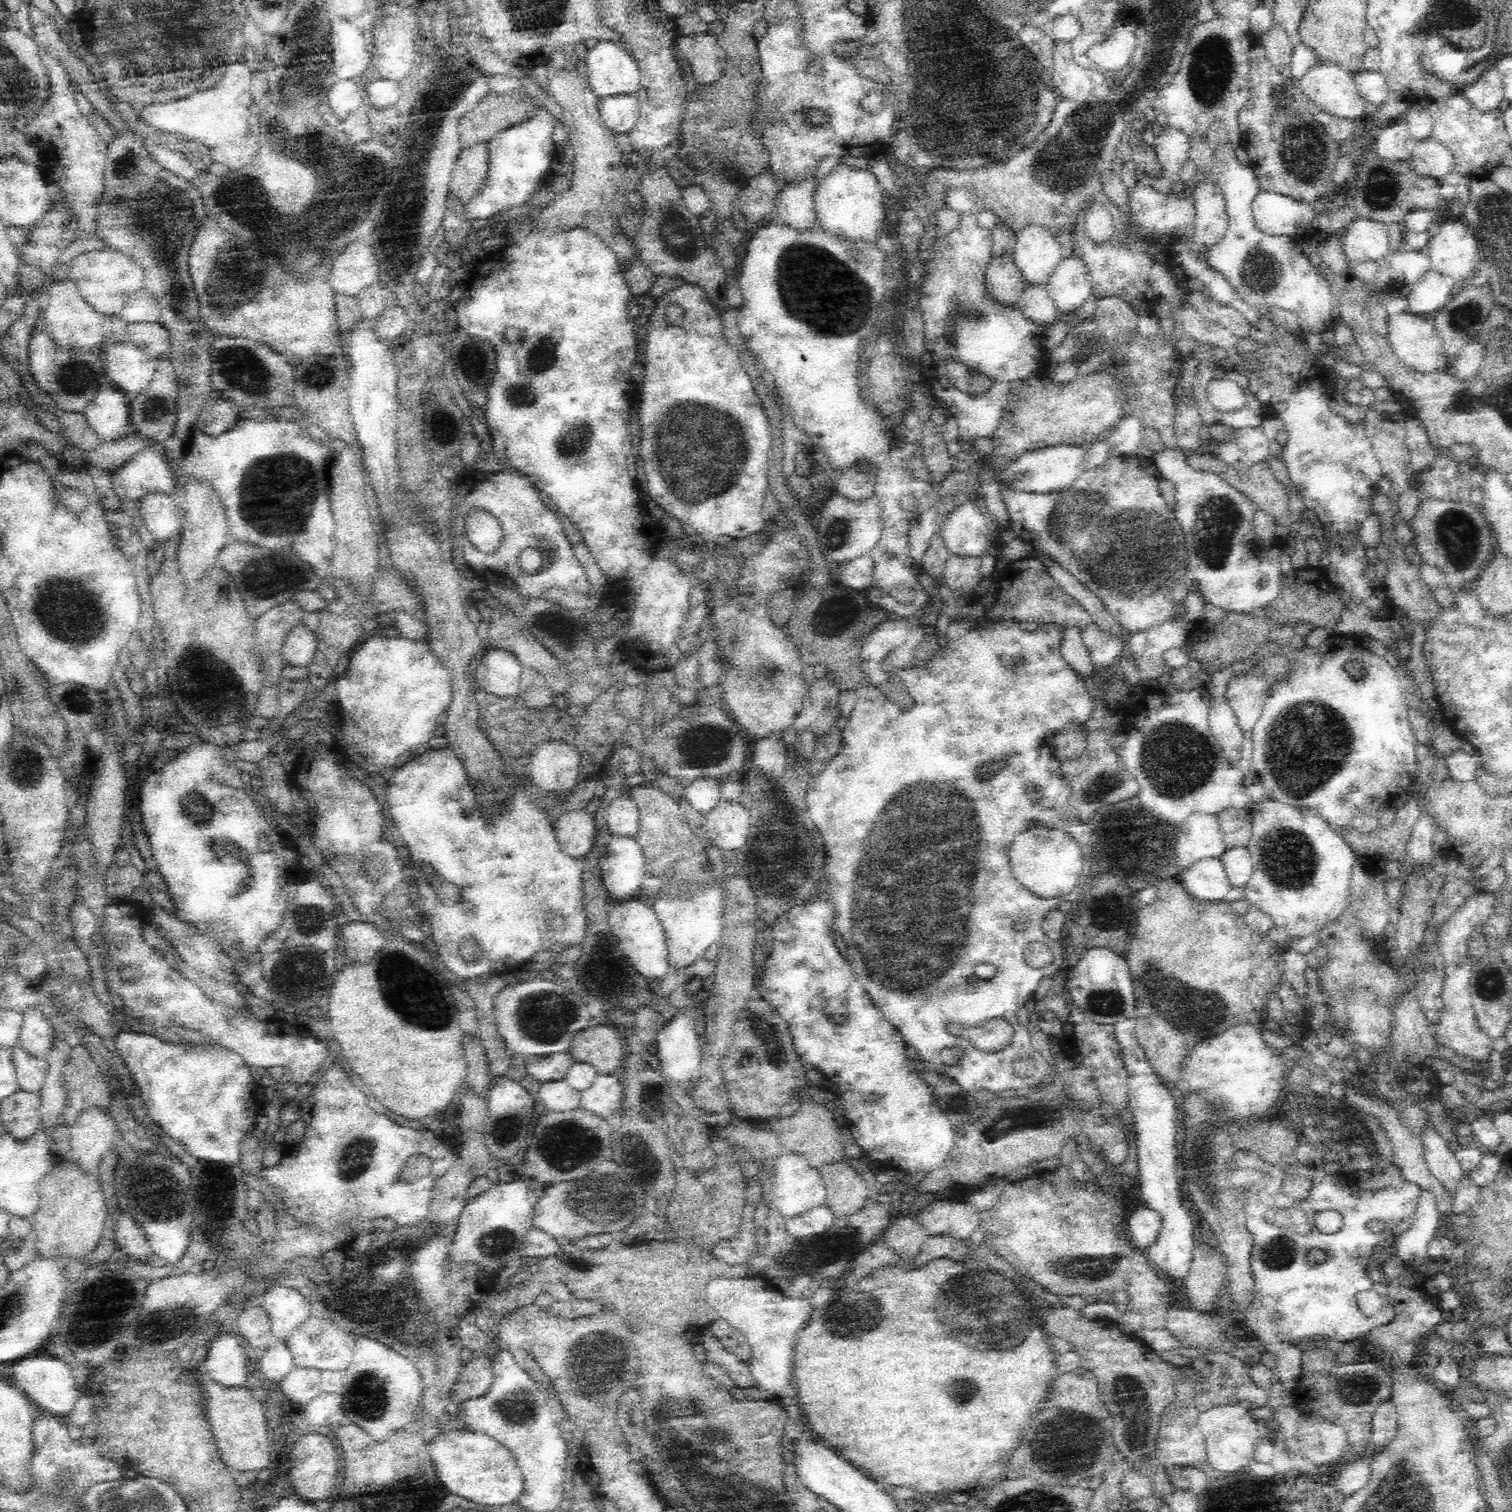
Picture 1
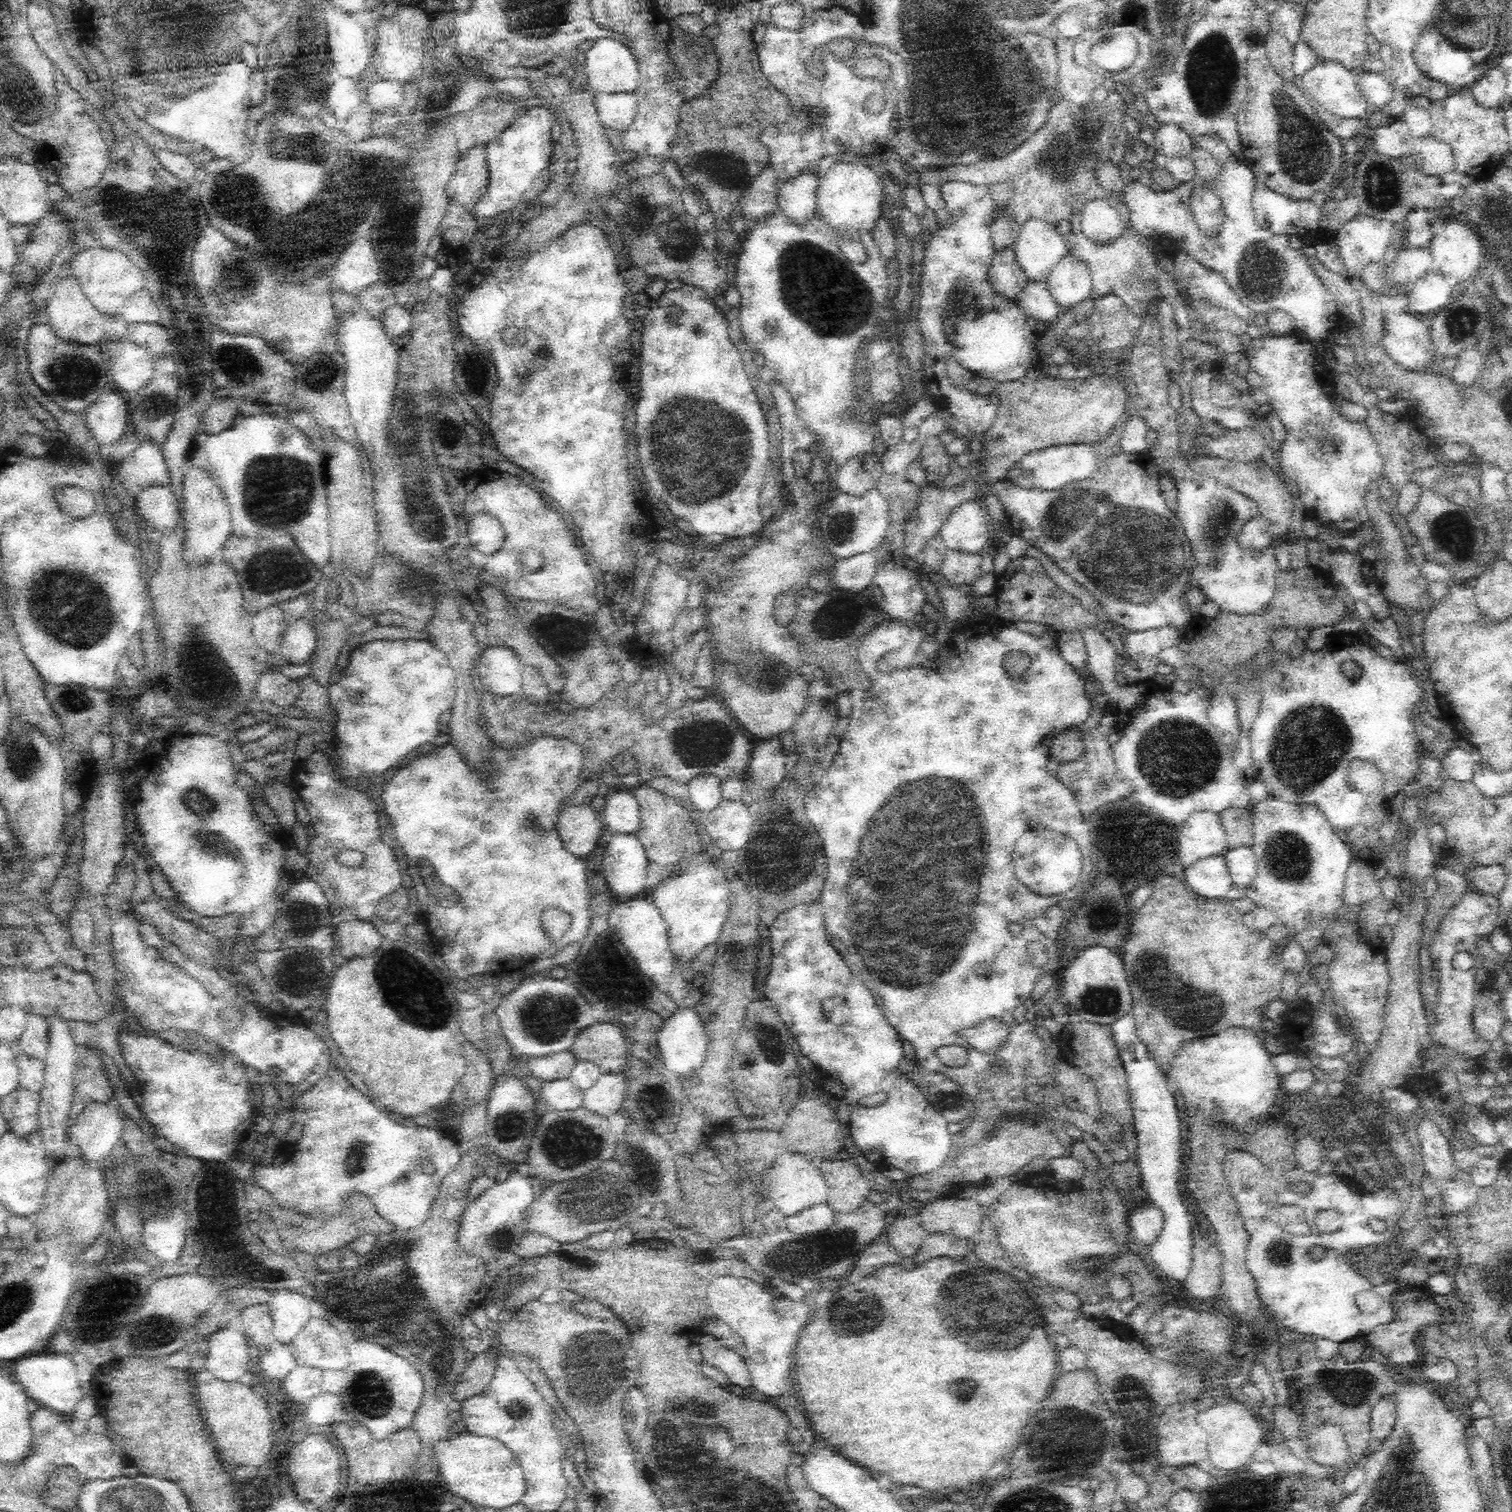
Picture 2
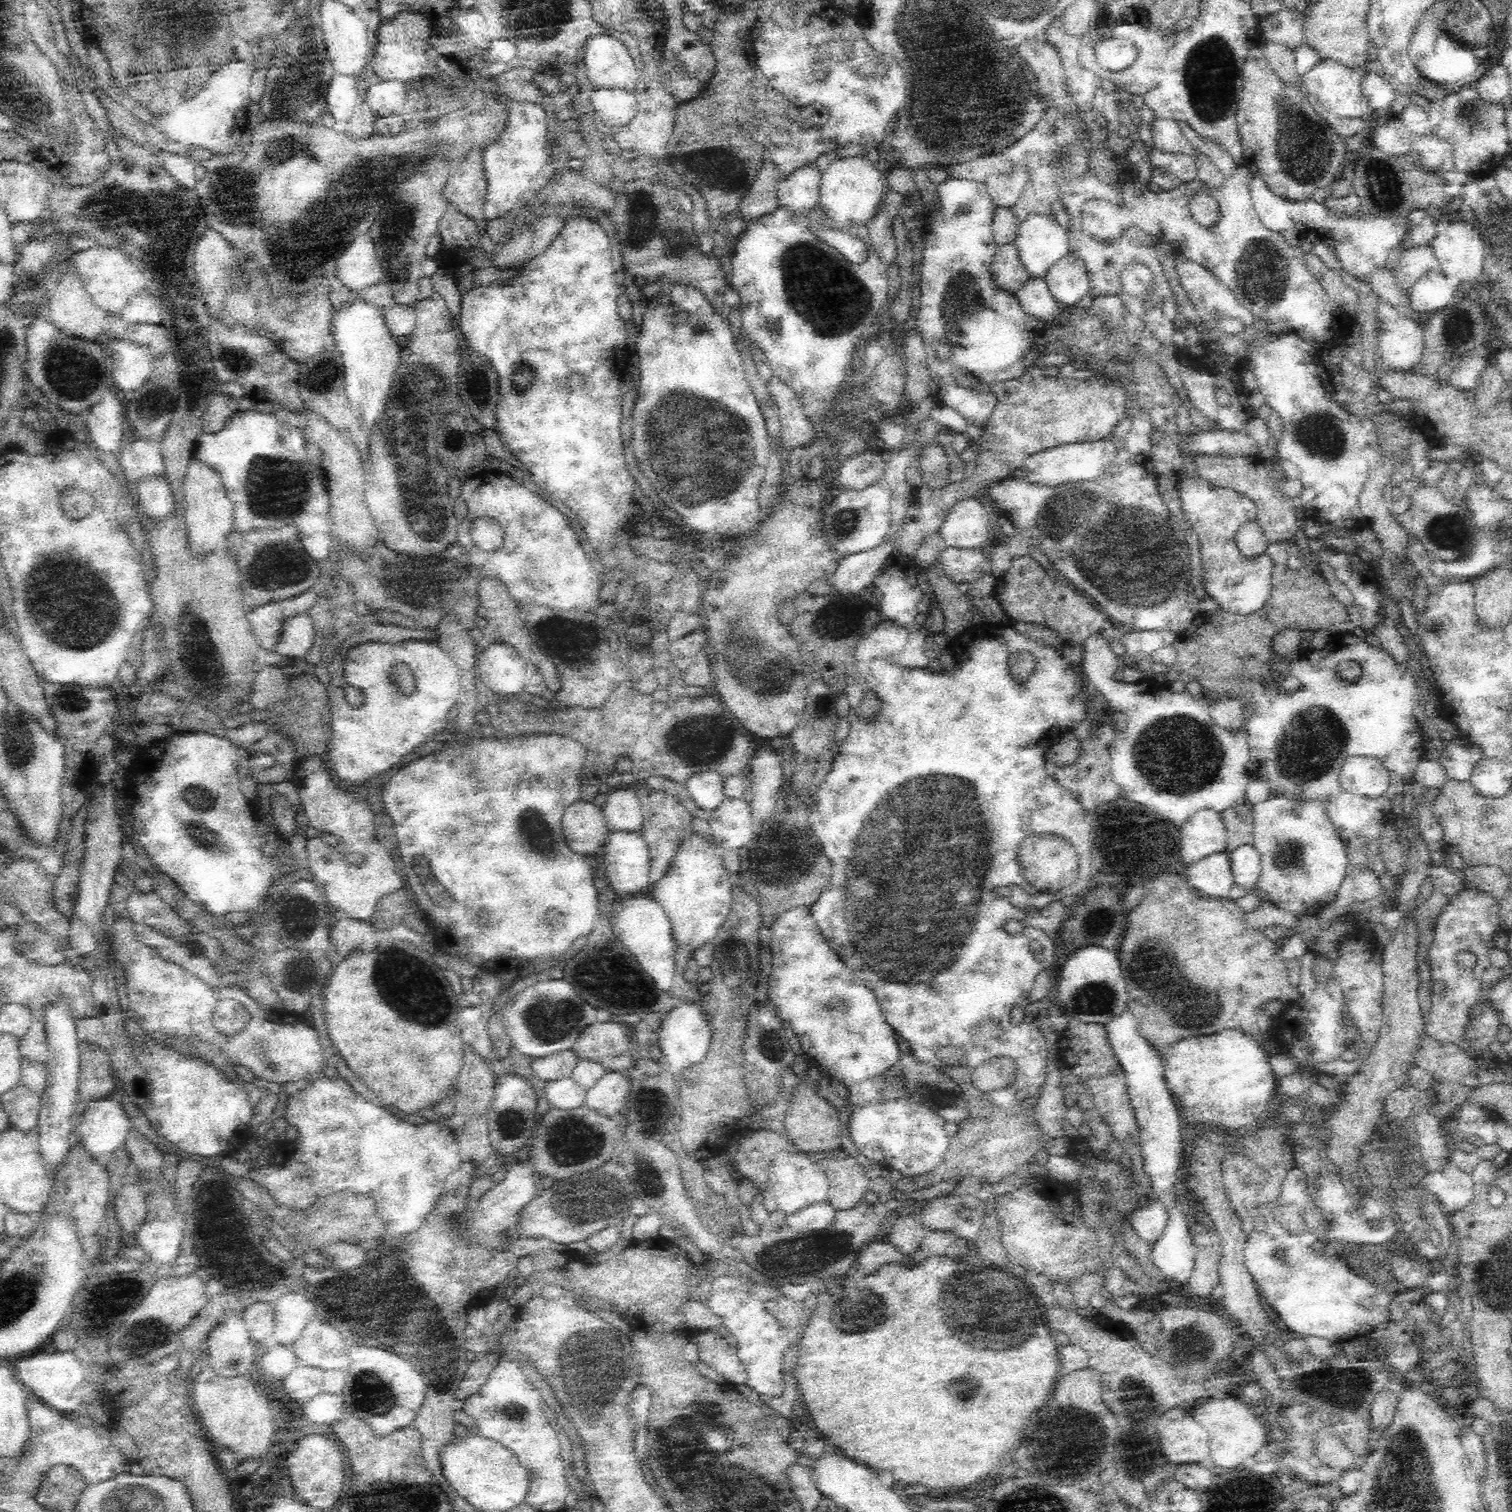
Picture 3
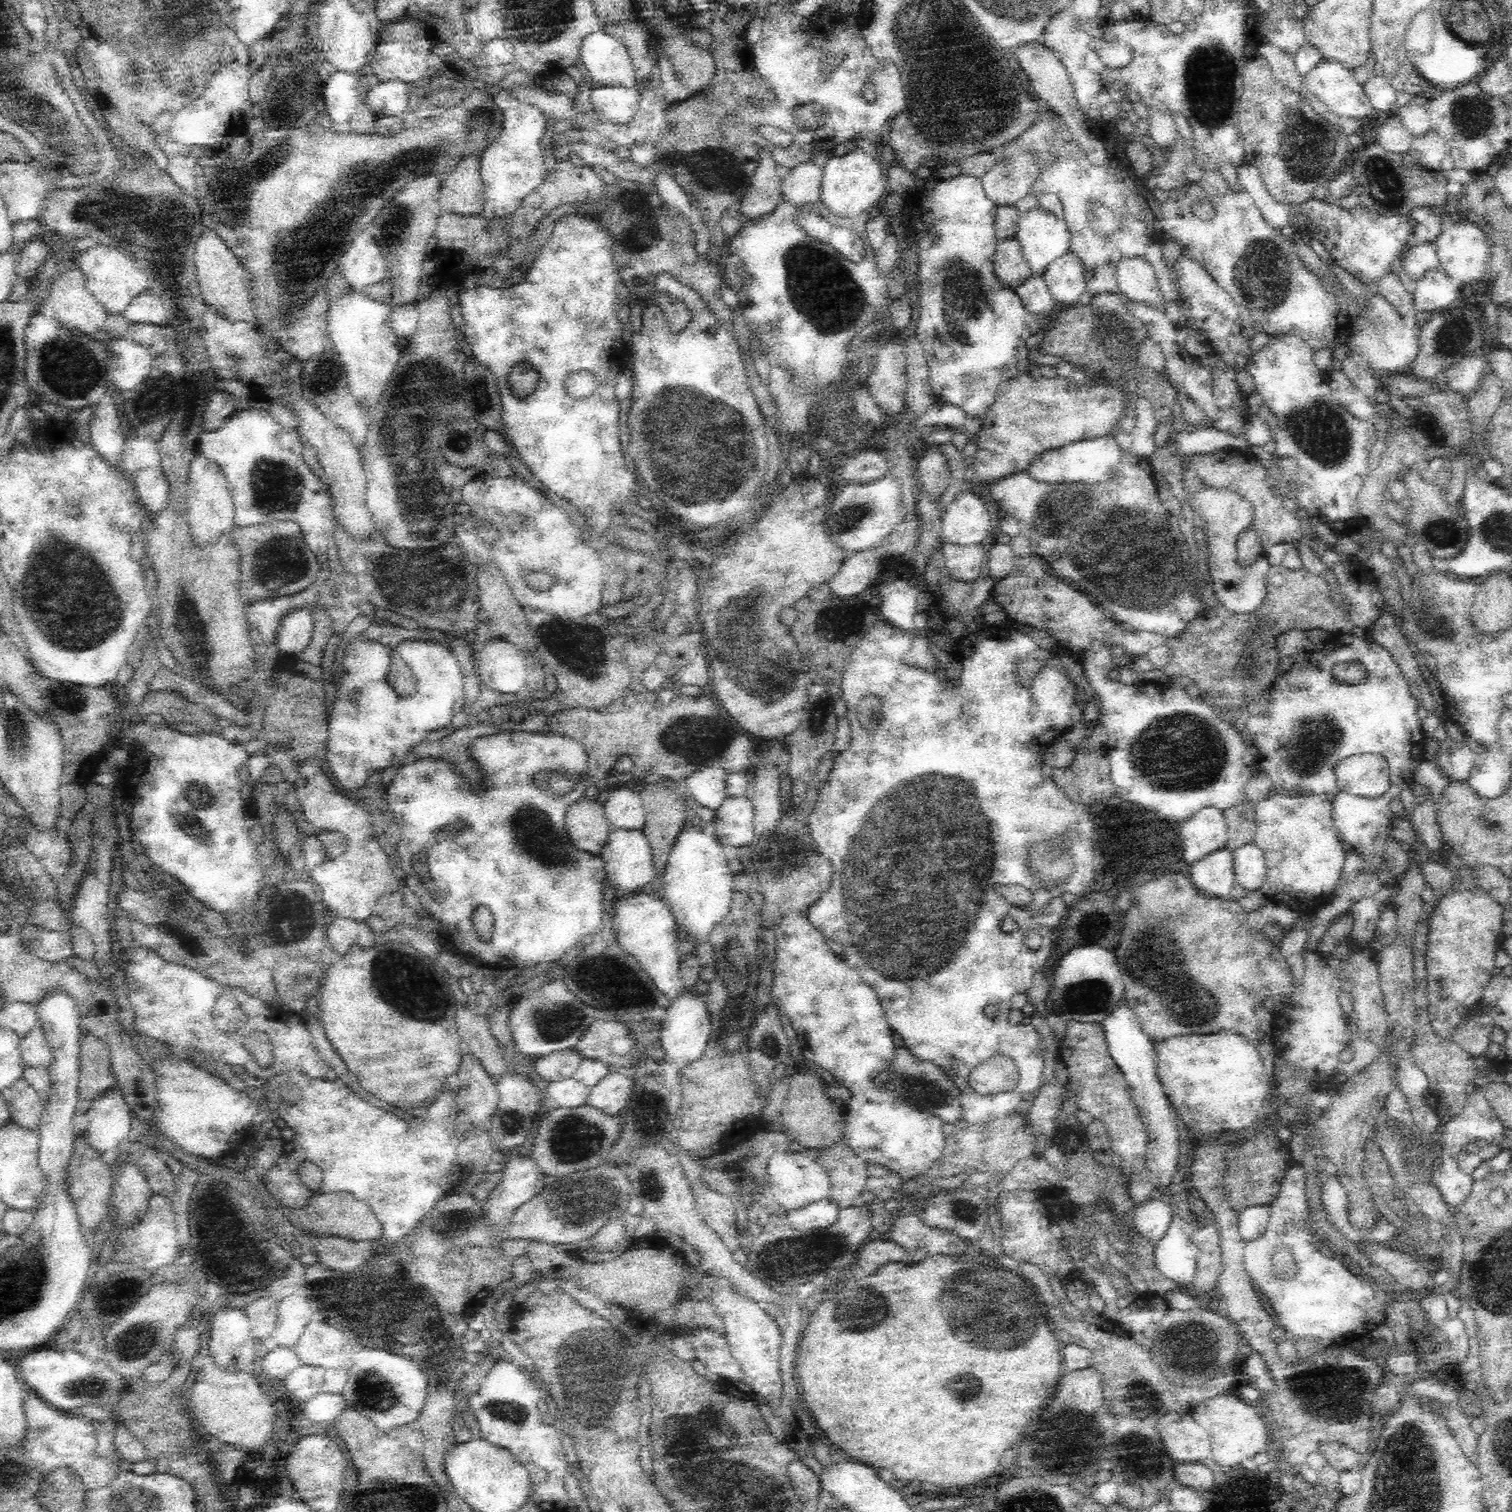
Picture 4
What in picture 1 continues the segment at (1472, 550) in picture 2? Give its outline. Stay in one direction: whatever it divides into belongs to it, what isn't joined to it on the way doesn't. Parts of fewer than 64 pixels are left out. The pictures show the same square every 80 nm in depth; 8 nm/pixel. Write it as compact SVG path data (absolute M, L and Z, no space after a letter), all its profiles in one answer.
M1427 498L1420 502L1419 509L1411 519L1409 526L1415 534L1415 542L1421 556L1421 562L1440 569L1440 573L1444 574L1446 588L1452 590L1455 594L1474 590L1473 585L1483 571L1488 559L1496 551L1496 538L1479 505L1472 504L1469 501L1445 501Z

